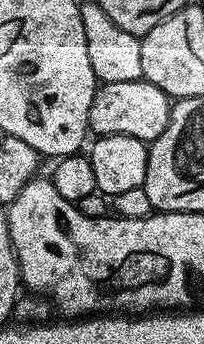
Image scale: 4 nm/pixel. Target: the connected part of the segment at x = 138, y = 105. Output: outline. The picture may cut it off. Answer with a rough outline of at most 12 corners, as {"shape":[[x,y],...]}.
{"shape":[[148,80],[100,83],[89,106],[96,137],[156,140],[172,97]]}

